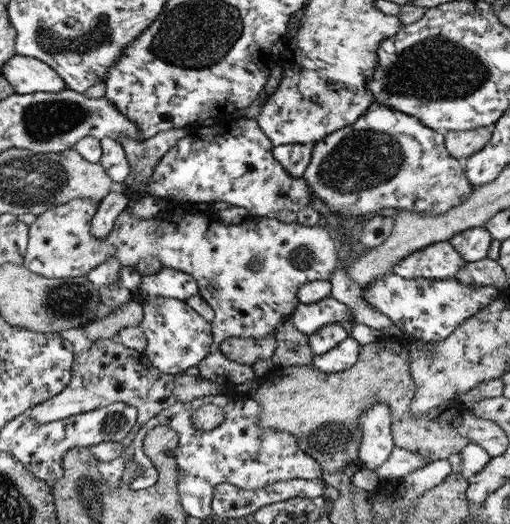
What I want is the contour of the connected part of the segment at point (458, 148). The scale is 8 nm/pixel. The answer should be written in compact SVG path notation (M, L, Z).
M478 127L465 131L445 131L445 147L454 158L464 161L482 150L491 139L492 127Z

